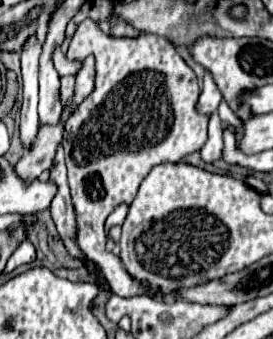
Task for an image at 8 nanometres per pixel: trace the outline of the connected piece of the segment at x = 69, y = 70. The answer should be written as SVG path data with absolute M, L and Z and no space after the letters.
M55 49L53 61L55 61L55 69L57 69L61 75L77 75L79 69L81 69L81 65L83 65L81 61L69 61L61 49Z

